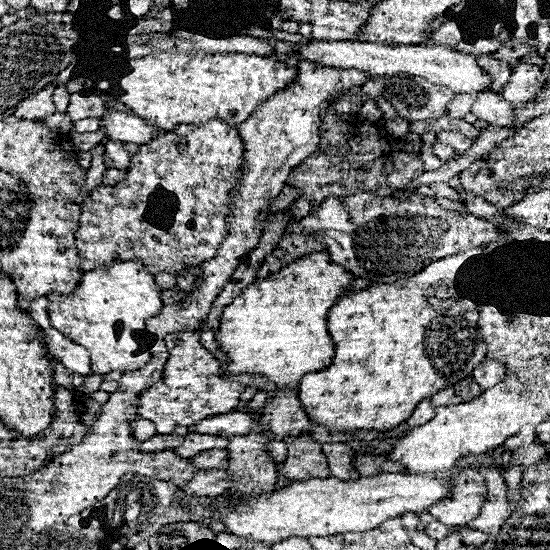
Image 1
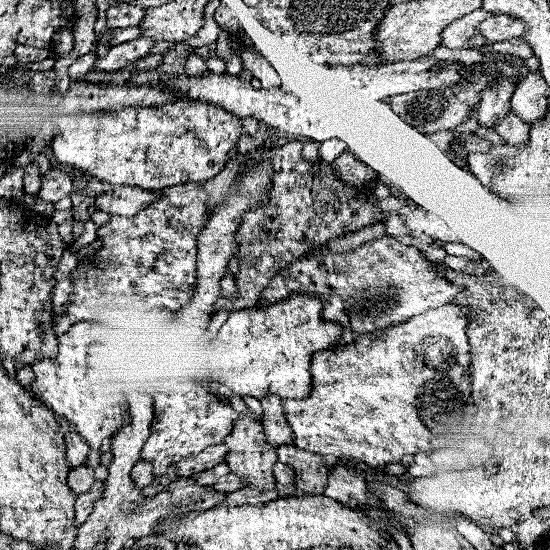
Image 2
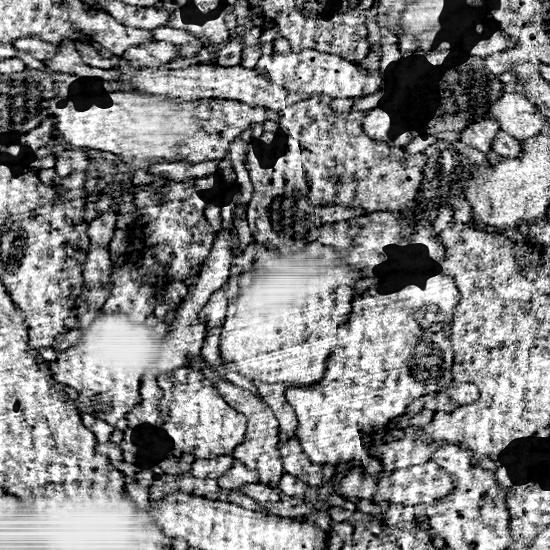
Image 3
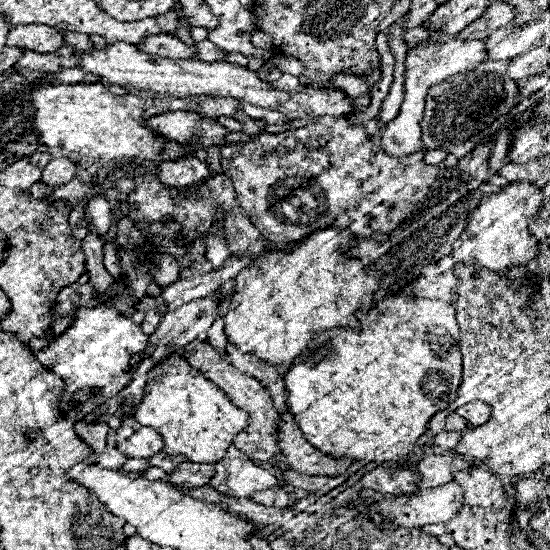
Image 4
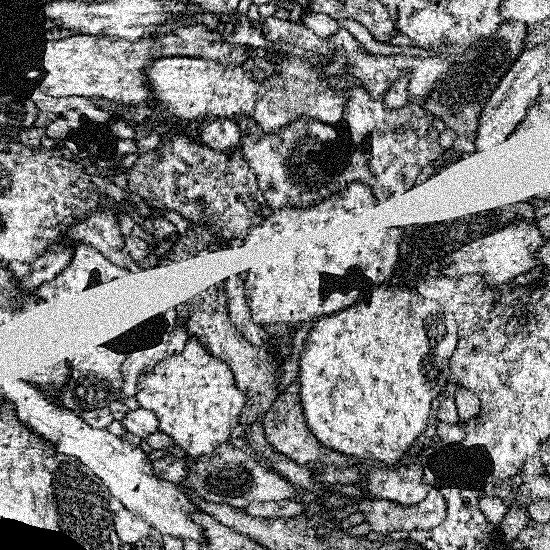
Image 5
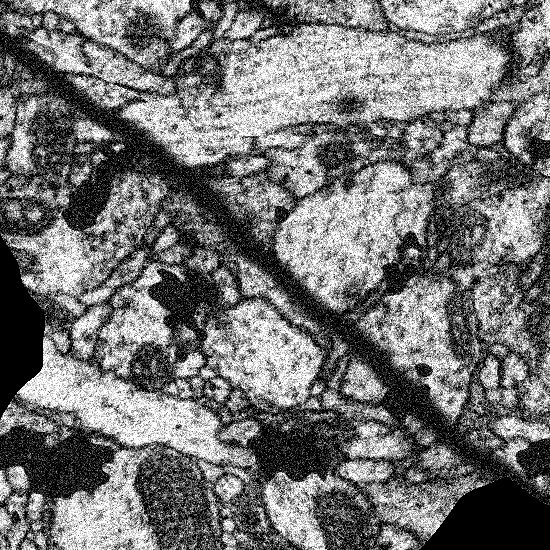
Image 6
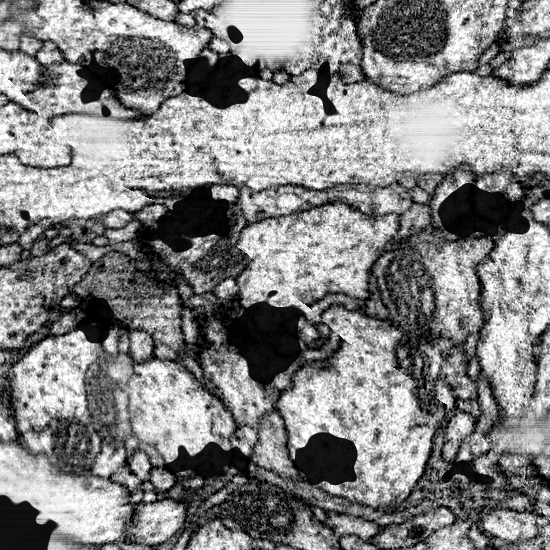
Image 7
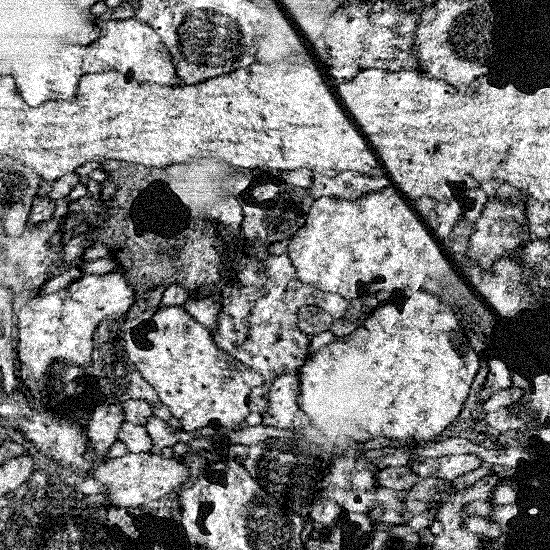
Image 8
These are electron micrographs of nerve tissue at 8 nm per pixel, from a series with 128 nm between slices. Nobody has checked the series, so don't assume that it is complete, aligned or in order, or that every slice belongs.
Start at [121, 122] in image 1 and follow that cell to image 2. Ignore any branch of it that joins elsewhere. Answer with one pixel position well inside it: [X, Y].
[125, 202]

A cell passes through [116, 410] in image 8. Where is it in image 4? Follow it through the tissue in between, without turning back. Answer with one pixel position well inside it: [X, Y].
[192, 322]

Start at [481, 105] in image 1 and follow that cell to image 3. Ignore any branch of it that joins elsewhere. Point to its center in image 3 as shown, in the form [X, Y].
[506, 147]

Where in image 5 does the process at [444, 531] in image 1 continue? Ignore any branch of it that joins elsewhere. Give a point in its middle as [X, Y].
[466, 533]

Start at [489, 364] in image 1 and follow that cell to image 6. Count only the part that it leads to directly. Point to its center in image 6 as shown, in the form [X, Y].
[514, 369]

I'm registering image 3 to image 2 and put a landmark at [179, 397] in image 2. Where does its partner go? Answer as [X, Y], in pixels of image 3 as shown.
[191, 395]

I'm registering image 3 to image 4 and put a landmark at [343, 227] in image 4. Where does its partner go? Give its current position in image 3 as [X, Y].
[326, 209]

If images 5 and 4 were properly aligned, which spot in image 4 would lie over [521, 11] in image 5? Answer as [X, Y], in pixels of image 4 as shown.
[518, 42]

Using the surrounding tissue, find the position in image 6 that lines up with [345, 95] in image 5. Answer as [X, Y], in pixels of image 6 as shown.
[330, 91]

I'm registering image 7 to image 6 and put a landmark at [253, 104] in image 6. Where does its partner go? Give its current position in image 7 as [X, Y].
[248, 145]

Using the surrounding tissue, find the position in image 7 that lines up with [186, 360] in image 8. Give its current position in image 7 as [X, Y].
[168, 399]

